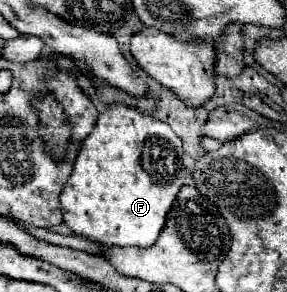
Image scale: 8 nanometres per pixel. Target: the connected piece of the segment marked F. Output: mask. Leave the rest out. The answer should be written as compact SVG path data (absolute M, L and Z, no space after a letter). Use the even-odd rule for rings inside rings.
M112 104L98 116L92 134L84 140L74 162L74 172L62 190L60 204L64 224L72 230L72 234L100 242L104 246L154 246L160 230L164 228L166 214L184 184L184 178L186 172L182 166L182 146L174 130L160 120L144 116L136 108Z

